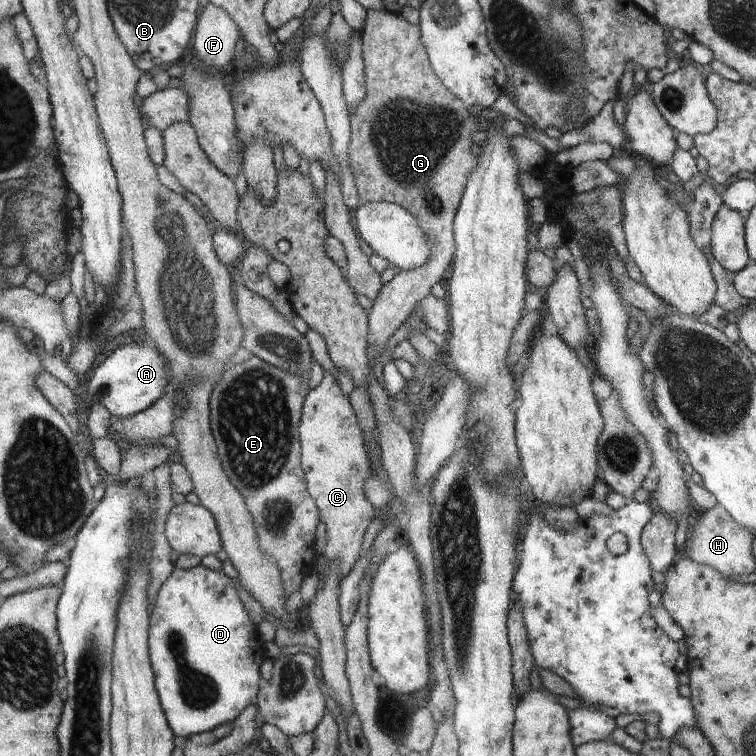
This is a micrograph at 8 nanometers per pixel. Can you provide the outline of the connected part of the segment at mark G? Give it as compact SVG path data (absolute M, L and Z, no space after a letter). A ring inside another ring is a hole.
M384 9L368 10L366 24L360 34L366 95L349 114L351 140L347 157L359 202L364 205L373 201L387 201L402 206L416 218L433 244L433 254L425 266L396 274L391 282L383 284L378 297L372 301L373 306L368 313L368 358L370 360L374 356L380 360L381 352L387 343L392 342L396 330L411 316L416 304L431 295L432 287L442 281L444 274L450 269L450 263L454 261L453 221L470 174L477 168L471 148L472 136L479 128L476 118L470 116L466 104L454 96L433 72L421 42L418 25L410 24L400 13Z

